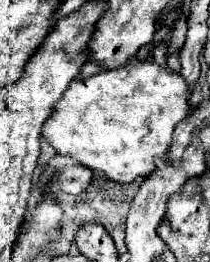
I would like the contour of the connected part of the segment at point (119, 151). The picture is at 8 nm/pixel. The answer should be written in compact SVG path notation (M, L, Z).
M127 63L119 69L101 71L87 79L73 79L63 99L55 105L51 117L43 123L41 137L53 145L57 155L71 157L75 163L89 167L115 183L127 185L137 177L147 177L155 171L155 159L165 155L175 125L189 113L187 99L189 93L181 75L175 75L157 63Z

